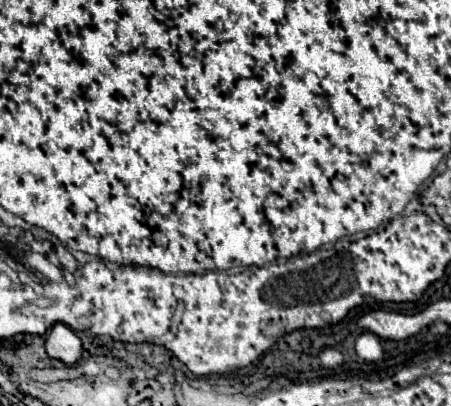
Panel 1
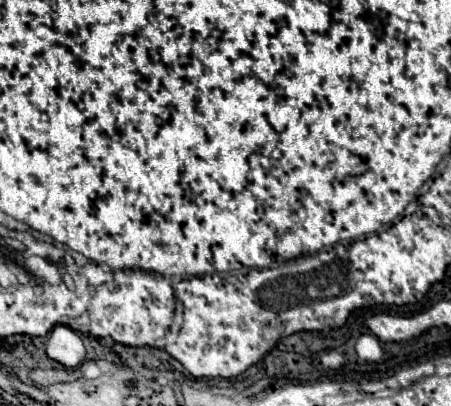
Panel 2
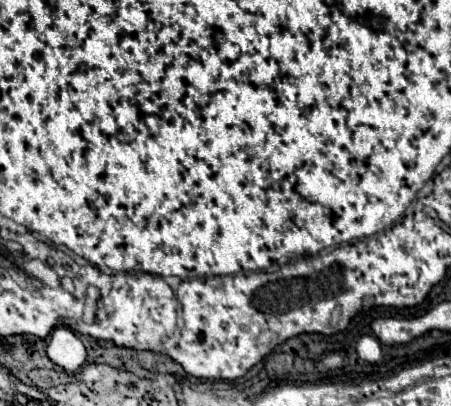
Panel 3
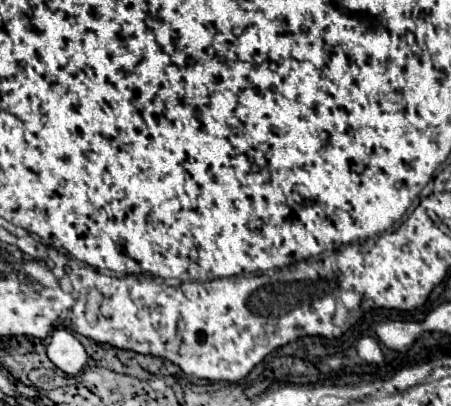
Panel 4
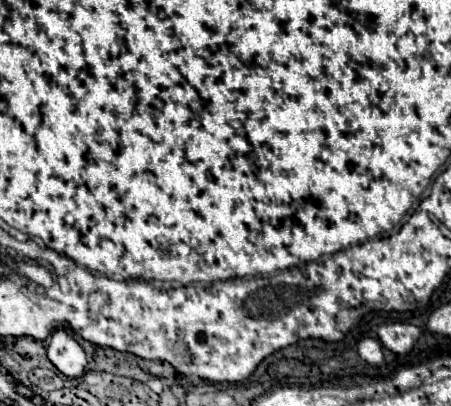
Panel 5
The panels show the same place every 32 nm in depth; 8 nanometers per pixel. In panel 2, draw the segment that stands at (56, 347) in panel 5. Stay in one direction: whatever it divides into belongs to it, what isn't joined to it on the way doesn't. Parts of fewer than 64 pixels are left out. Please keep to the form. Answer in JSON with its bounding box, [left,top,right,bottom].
[46,326,86,368]

